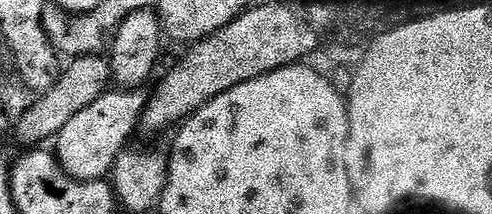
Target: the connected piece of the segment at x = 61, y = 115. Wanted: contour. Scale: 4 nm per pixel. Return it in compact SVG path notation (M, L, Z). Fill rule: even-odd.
M102 54L81 55L74 60L71 68L64 70L54 80L54 83L46 94L40 94L35 104L19 119L19 139L27 145L39 145L42 139L50 140L58 136L60 129L70 121L81 109L93 105L102 95L107 94L112 86L110 62Z

